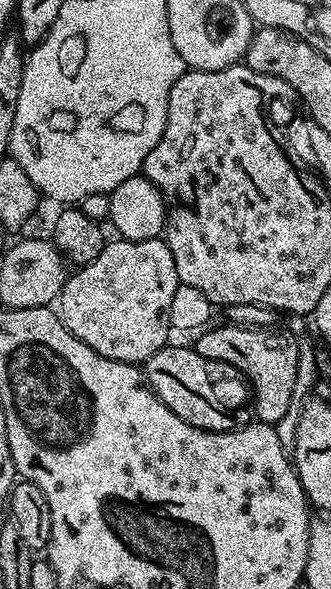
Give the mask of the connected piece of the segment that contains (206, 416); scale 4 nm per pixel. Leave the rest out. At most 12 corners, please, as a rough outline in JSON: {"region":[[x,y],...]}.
{"region":[[168,343],[141,368],[195,429],[252,420],[247,378]]}

